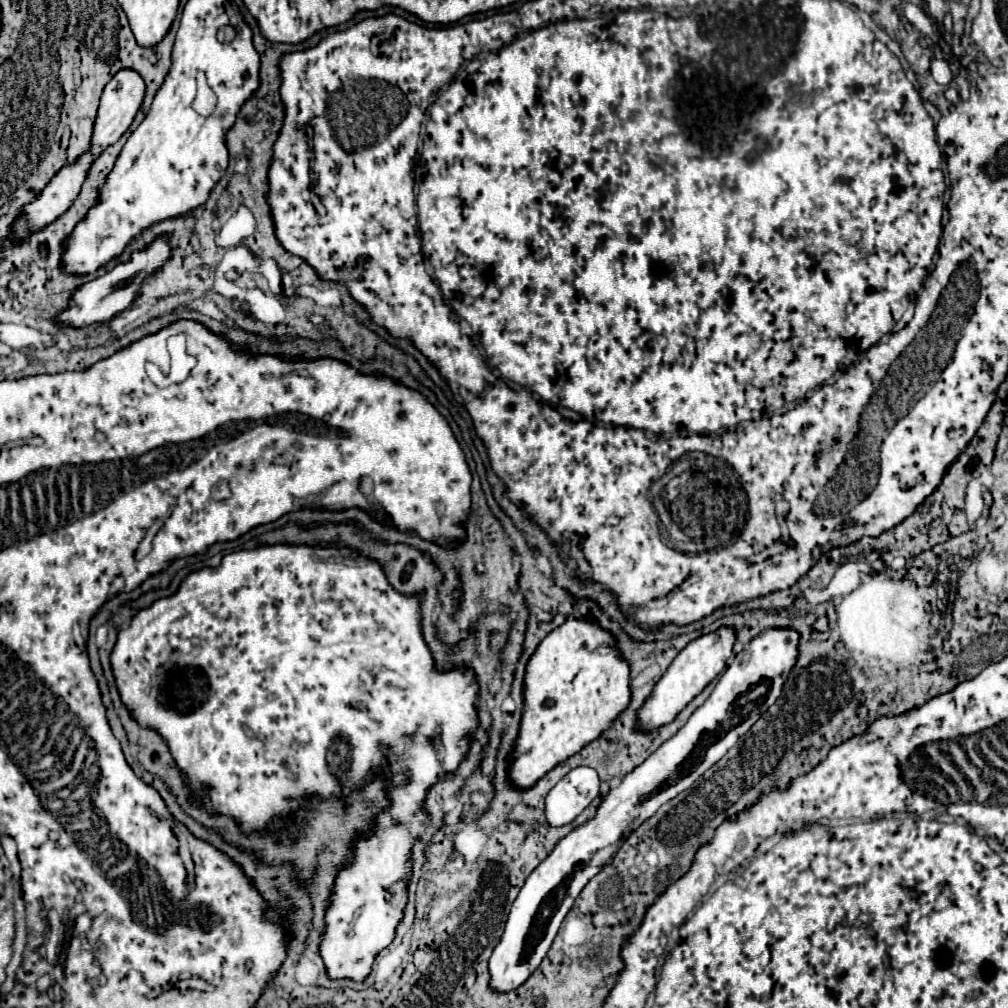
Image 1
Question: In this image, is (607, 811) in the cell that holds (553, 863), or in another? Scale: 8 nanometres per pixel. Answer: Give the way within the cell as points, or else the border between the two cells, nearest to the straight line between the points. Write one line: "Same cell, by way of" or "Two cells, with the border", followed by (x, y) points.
Same cell, by way of (576, 838)

